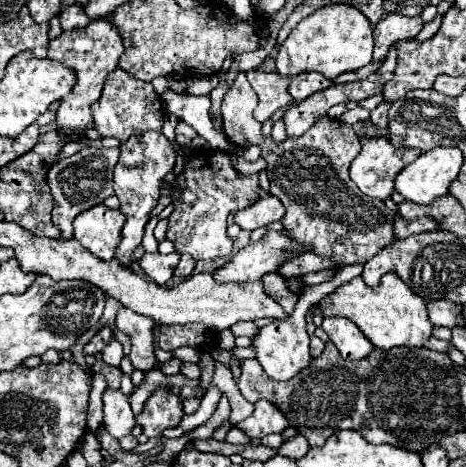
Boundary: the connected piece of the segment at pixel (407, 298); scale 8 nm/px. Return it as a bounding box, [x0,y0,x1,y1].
[319,273,433,349]

